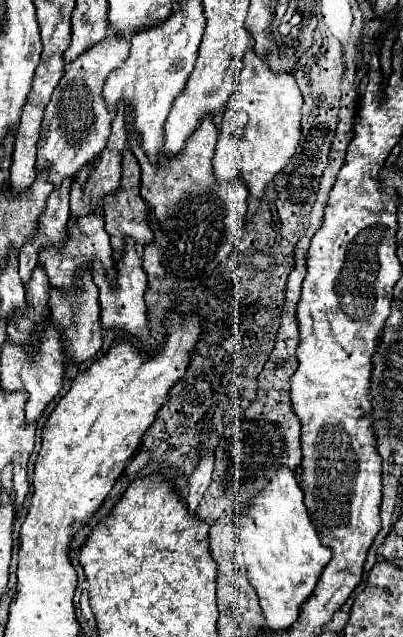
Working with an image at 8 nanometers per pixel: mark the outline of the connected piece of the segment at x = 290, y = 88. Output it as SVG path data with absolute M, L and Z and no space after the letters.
M247 51L239 73L237 91L223 113L223 127L217 139L213 169L219 181L241 177L253 203L259 203L273 177L291 161L301 139L301 91L287 73L273 73L255 51Z

